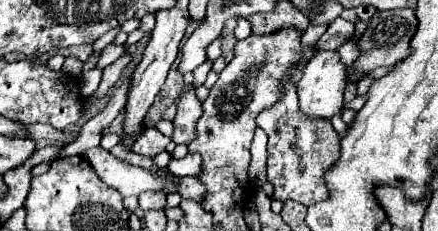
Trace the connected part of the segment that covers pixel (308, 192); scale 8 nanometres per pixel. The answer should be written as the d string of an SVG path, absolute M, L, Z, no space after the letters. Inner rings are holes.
M337 17L329 25L329 29L319 37L315 47L303 47L299 61L289 69L287 77L281 81L283 99L277 101L273 107L267 107L267 111L261 111L257 115L257 127L261 127L269 137L269 143L267 143L269 157L267 157L266 162L266 173L267 180L274 187L272 199L277 199L281 203L299 201L305 207L309 207L309 205L325 201L329 197L327 183L325 183L325 173L339 159L341 137L331 127L331 121L305 119L305 115L301 115L301 109L299 109L299 103L297 103L297 91L295 91L295 83L293 83L293 69L299 67L301 63L305 63L305 59L311 57L313 49L337 51L345 43L345 37L353 35L353 31L355 29L353 29L351 21L347 21L343 17Z

